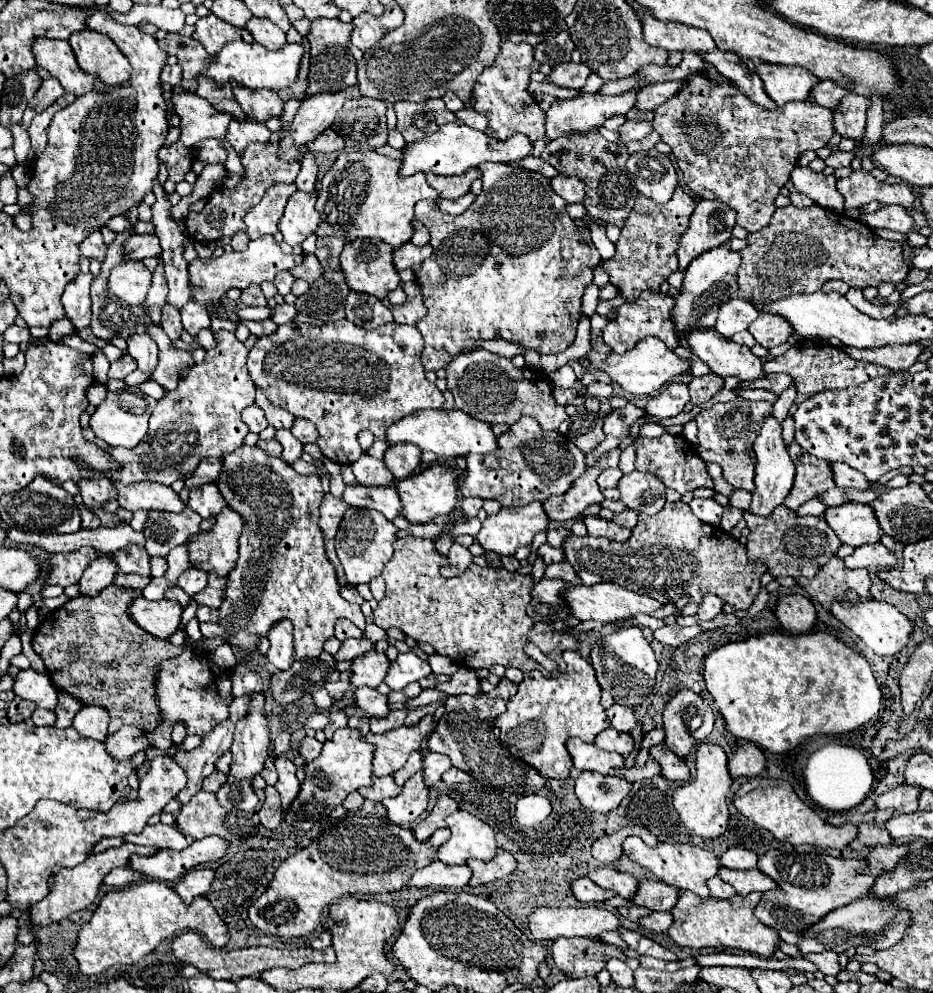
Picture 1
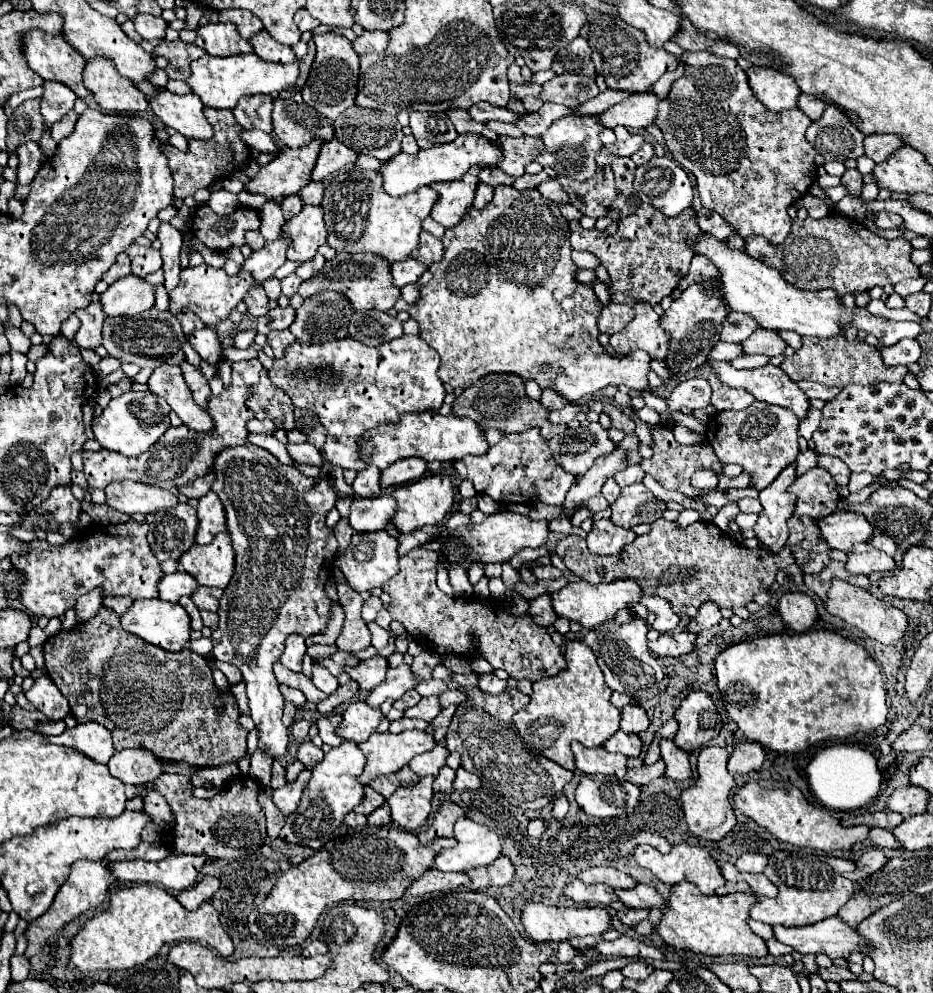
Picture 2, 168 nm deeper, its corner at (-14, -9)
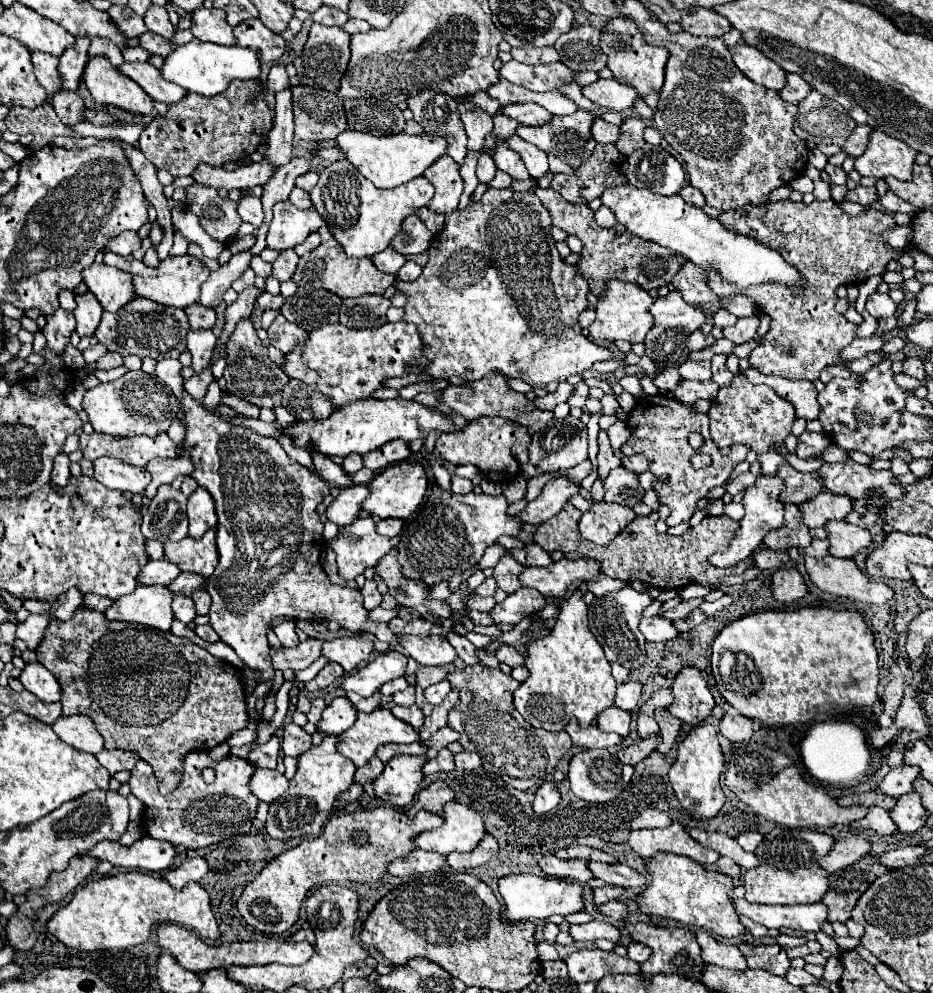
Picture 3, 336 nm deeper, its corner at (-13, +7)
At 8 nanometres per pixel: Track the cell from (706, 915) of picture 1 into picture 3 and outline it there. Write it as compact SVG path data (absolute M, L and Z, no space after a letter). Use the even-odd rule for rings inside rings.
M659 852L655 858L647 860L647 872L651 874L651 884L639 898L639 910L647 916L675 920L693 928L705 928L705 932L719 938L733 938L745 934L745 926L739 920L739 914L733 906L729 890L735 888L735 882L719 872L707 870L695 860L677 854Z

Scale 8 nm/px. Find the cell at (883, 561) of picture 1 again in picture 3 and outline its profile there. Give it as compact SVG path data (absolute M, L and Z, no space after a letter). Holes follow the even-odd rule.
M833 522L827 524L827 532L829 532L829 542L831 542L831 556L837 558L853 558L859 550L869 548L873 538L869 534L869 530L847 524L847 522Z

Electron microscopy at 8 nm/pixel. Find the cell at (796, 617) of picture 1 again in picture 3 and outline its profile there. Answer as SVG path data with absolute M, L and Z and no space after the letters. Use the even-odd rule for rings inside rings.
M779 568L771 578L773 598L779 602L795 602L805 596L805 580L797 568Z

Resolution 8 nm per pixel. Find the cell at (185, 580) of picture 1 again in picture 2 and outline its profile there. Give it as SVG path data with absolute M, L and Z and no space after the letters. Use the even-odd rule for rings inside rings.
M176 570L174 574L164 574L158 580L158 598L168 602L178 602L182 596L190 596L198 588L198 582L192 580L188 572Z

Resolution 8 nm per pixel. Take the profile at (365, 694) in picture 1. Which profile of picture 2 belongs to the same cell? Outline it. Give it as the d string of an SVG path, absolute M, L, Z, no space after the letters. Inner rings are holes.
M354 702L348 706L342 718L344 720L334 730L334 734L338 734L342 740L352 740L360 744L368 740L368 736L378 728L382 720L382 712L378 708L370 708L368 704Z

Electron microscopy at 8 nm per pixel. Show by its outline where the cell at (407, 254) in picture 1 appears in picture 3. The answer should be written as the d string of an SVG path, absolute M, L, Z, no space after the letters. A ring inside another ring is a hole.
M387 248L387 250L379 252L377 256L373 256L373 264L385 274L397 274L399 268L405 264L405 256L401 256L393 248Z

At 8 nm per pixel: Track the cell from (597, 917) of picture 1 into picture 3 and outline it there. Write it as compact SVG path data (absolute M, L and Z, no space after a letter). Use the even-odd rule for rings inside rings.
M531 874L505 876L499 880L499 894L505 900L505 916L509 918L509 922L545 920L553 914L569 916L583 910L583 886L577 882L565 882L557 878L539 878Z

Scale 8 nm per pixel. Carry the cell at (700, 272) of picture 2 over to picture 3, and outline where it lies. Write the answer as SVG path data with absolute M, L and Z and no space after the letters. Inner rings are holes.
M687 260L683 268L677 272L677 276L673 278L673 286L681 292L681 296L685 296L685 302L689 304L703 306L707 302L719 300L715 292L711 292L711 288L707 286L705 270L697 268L691 260Z

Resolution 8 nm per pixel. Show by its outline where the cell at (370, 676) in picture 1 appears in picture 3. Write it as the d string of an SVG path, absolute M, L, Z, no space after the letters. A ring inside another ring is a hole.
M355 636L349 638L335 638L323 644L323 656L331 662L337 662L345 668L347 674L355 672L359 664L363 664L373 652L371 640L357 640Z

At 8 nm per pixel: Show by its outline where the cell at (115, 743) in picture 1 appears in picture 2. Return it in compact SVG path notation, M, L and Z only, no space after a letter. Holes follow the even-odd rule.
M122 750L116 752L108 762L110 776L122 780L124 784L144 784L152 782L158 772L162 772L162 764L148 750Z

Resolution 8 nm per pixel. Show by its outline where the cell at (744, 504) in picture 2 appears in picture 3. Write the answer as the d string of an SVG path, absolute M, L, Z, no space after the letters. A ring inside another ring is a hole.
M745 472L745 474L739 474L737 478L733 478L727 486L725 486L725 490L731 494L731 496L735 496L735 494L739 494L739 492L745 492L749 486L753 486L755 484L755 476L751 474L751 472Z

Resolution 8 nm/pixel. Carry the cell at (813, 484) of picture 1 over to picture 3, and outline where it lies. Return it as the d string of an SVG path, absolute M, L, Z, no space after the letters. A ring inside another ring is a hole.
M783 464L777 474L785 482L785 492L781 494L781 500L787 504L803 504L811 498L815 498L819 492L825 490L823 480L817 472L799 472L791 464Z

